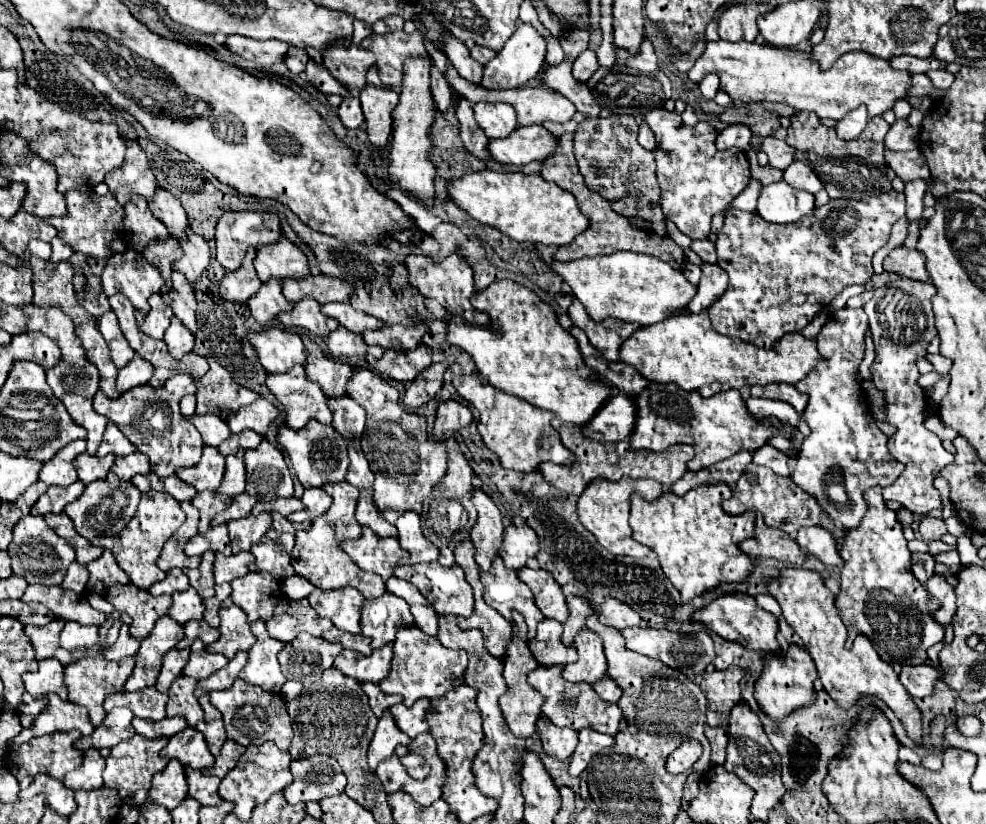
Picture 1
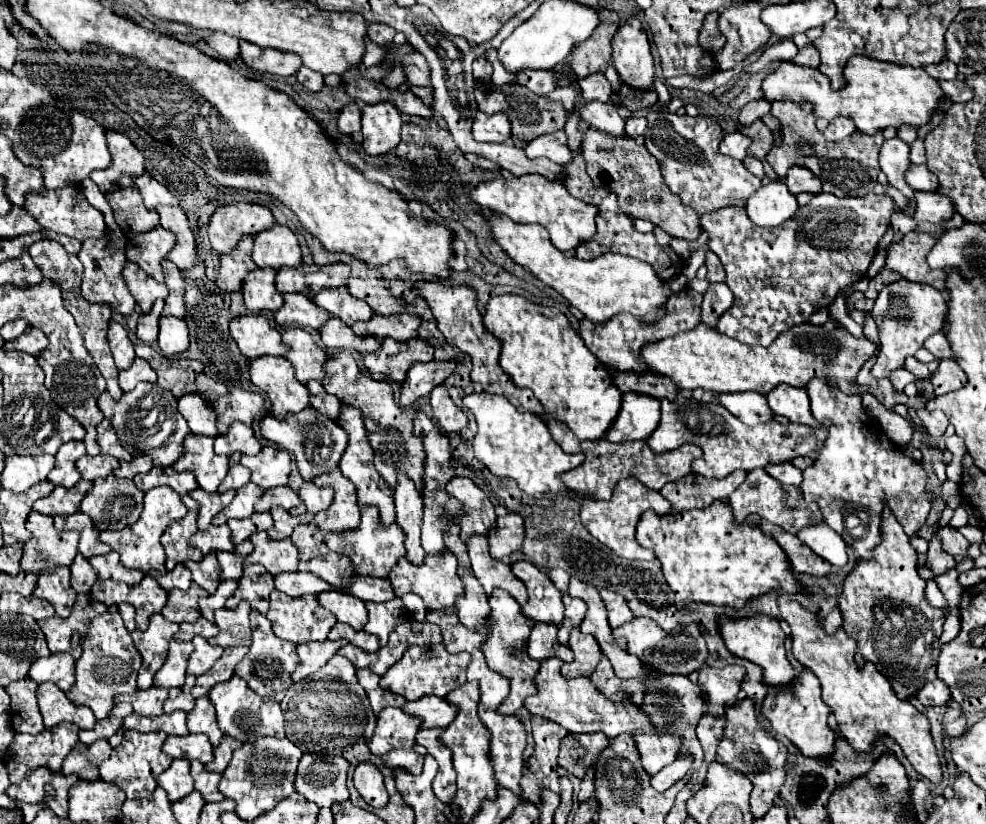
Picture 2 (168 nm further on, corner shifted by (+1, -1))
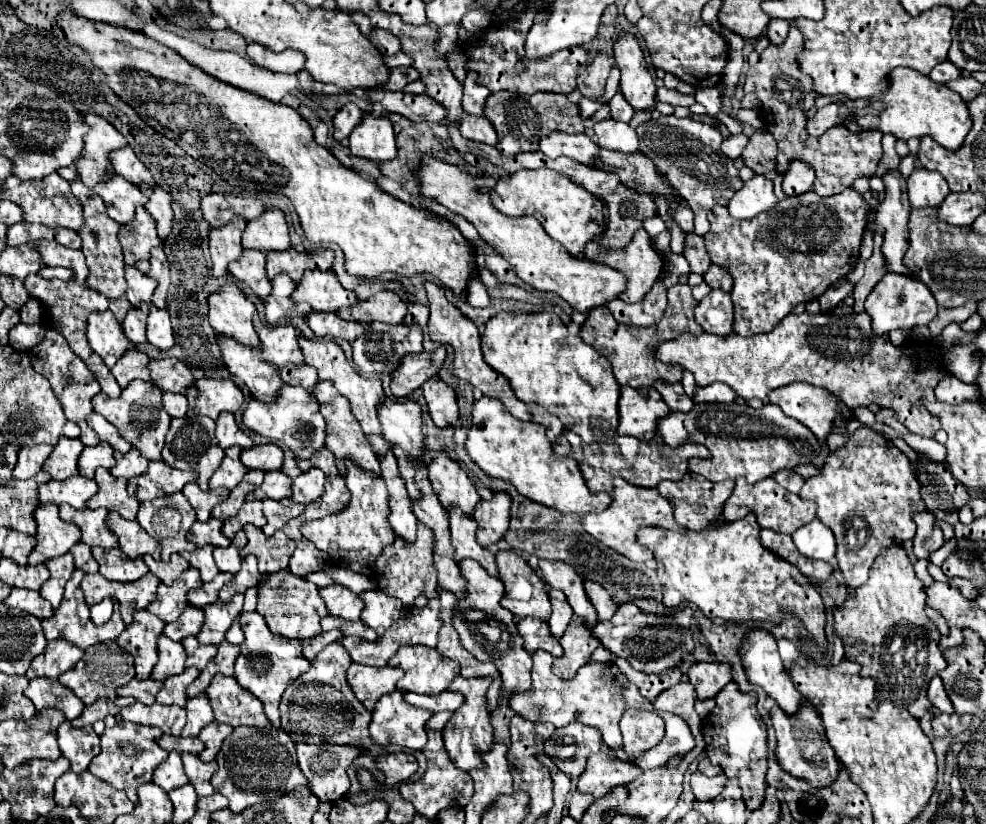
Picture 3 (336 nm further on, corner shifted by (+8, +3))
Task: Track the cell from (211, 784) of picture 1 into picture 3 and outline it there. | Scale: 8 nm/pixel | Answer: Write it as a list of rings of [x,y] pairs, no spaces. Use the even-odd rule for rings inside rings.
[[[185,753],[183,755],[183,765],[185,765],[185,775],[189,777],[189,783],[195,787],[199,797],[207,797],[207,795],[215,793],[211,783],[209,783],[211,775],[217,771],[217,763],[215,761],[203,763],[197,755]]]

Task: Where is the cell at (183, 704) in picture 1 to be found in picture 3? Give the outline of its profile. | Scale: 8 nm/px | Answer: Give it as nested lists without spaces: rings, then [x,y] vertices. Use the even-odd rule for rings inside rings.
[[[187,667],[181,675],[175,675],[173,679],[167,679],[163,683],[163,689],[157,693],[157,703],[161,705],[179,705],[185,707],[187,695],[185,689],[193,683],[193,679],[199,675],[195,667]]]

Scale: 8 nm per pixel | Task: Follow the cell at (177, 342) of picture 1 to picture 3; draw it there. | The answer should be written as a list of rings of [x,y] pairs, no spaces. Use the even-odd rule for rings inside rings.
[[[151,307],[149,319],[147,319],[147,341],[151,345],[159,347],[161,351],[167,351],[167,349],[173,347],[175,337],[173,337],[169,313],[165,309]]]

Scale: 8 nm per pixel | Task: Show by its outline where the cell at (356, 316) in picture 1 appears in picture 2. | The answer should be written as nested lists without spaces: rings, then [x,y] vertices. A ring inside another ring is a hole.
[[[326,289],[320,291],[318,295],[312,297],[314,303],[318,303],[320,307],[324,307],[332,317],[342,319],[344,323],[352,325],[356,321],[368,321],[372,319],[372,309],[368,307],[368,303],[352,297],[346,289]]]

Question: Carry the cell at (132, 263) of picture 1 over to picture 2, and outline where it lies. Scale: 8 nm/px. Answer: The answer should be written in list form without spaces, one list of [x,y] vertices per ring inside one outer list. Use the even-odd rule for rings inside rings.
[[[130,263],[124,269],[124,279],[142,313],[148,313],[156,299],[168,297],[168,287],[164,283],[156,283],[154,279],[148,279],[148,275],[144,275],[144,271],[140,271],[140,267],[136,267],[134,263]]]

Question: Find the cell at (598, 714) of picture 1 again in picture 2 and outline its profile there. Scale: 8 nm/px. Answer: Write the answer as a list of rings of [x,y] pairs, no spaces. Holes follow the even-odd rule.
[[[544,659],[540,663],[540,673],[536,675],[538,693],[524,701],[524,707],[532,715],[540,715],[548,721],[554,721],[568,729],[570,733],[594,733],[602,731],[608,739],[614,739],[622,733],[632,735],[636,739],[636,749],[640,751],[640,765],[646,767],[648,775],[656,775],[662,767],[670,765],[678,753],[682,751],[682,737],[678,733],[658,733],[652,727],[650,717],[640,709],[640,705],[628,701],[610,701],[604,697],[590,677],[576,677],[566,679],[560,675],[560,659]]]

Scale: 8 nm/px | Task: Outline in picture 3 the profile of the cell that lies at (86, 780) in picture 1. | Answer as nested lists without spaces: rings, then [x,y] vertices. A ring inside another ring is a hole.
[[[65,721],[57,729],[57,739],[63,757],[71,761],[73,773],[83,773],[91,759],[99,753],[99,735],[93,731],[93,727],[73,729],[71,723]]]

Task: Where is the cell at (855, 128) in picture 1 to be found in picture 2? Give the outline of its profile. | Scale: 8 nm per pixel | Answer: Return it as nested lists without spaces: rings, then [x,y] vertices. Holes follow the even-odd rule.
[[[836,117],[836,119],[832,119],[830,125],[826,127],[824,137],[826,137],[828,141],[840,141],[840,139],[852,135],[854,131],[856,131],[856,127],[852,127],[852,119],[848,119],[848,117]]]

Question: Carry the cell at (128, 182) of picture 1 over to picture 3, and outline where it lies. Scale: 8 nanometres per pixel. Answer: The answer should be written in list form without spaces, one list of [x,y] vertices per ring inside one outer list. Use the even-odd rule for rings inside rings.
[[[85,113],[83,117],[91,131],[85,135],[85,149],[81,159],[75,163],[75,169],[83,185],[93,189],[97,183],[103,183],[115,175],[113,165],[109,163],[109,153],[127,147],[127,139],[103,117],[95,113]]]

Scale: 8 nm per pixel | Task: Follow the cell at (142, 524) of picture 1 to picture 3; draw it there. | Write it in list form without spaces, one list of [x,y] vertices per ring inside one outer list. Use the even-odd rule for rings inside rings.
[[[117,513],[107,515],[107,527],[113,531],[119,539],[119,549],[129,557],[141,557],[141,555],[151,555],[153,559],[159,559],[161,555],[161,545],[139,525],[139,521],[129,521],[121,519]]]

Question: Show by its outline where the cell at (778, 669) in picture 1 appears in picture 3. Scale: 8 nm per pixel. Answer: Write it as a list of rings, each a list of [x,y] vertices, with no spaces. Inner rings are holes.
[[[803,699],[799,711],[793,715],[787,715],[785,711],[781,711],[779,705],[775,705],[771,709],[771,721],[777,731],[777,759],[781,767],[791,775],[811,781],[815,787],[833,783],[839,771],[839,761],[835,757],[833,747],[825,739],[825,727],[821,723],[821,715],[817,715],[817,711],[813,711],[813,707],[809,707],[809,703],[805,703]]]

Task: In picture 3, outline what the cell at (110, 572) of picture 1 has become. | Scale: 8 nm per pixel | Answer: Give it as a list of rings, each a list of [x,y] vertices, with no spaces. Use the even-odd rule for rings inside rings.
[[[95,547],[93,549],[93,557],[99,563],[99,573],[107,579],[115,579],[115,581],[133,581],[143,577],[149,569],[143,563],[141,557],[137,559],[129,559],[127,555],[123,555],[119,549],[101,549]]]

